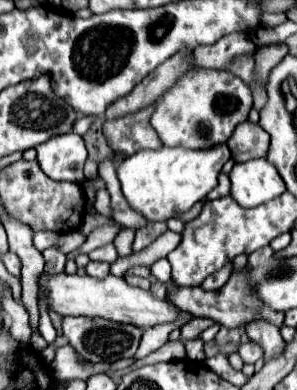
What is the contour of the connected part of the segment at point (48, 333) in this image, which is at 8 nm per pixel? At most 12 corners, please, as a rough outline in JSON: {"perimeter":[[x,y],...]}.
{"perimeter":[[45,306],[41,310],[39,332],[47,340],[47,344],[55,344],[55,332],[49,312]]}

